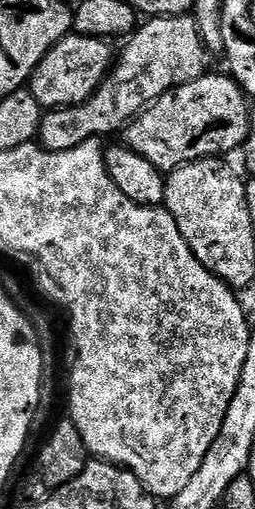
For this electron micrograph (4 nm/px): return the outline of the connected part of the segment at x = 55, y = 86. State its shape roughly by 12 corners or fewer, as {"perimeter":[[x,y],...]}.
{"perimeter":[[74,31],[29,82],[44,110],[85,103],[117,56]]}

